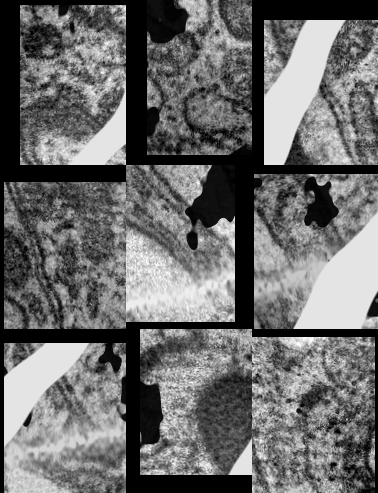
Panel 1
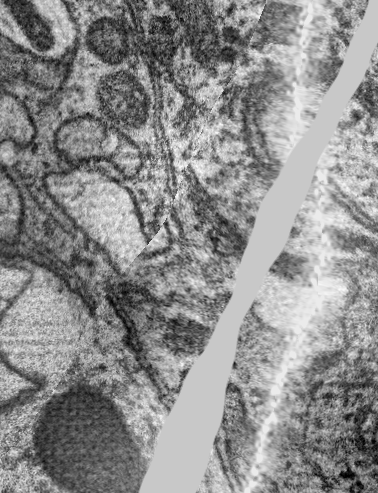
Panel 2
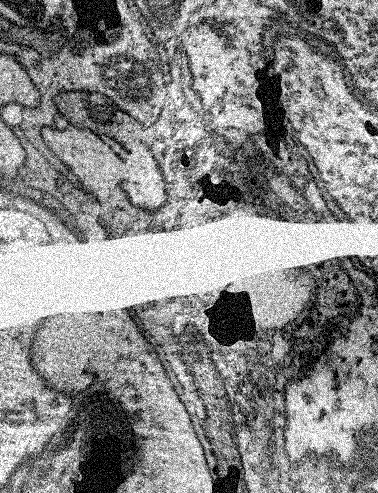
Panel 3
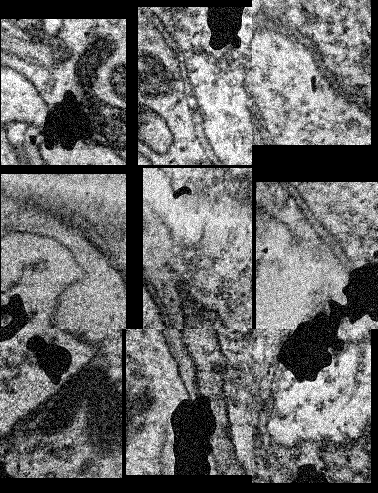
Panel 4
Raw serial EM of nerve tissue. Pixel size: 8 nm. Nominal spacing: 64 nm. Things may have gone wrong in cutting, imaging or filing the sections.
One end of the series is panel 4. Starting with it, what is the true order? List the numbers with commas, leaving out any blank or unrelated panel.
4, 3, 2, 1

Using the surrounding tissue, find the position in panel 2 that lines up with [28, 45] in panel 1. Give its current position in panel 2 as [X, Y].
[264, 24]

